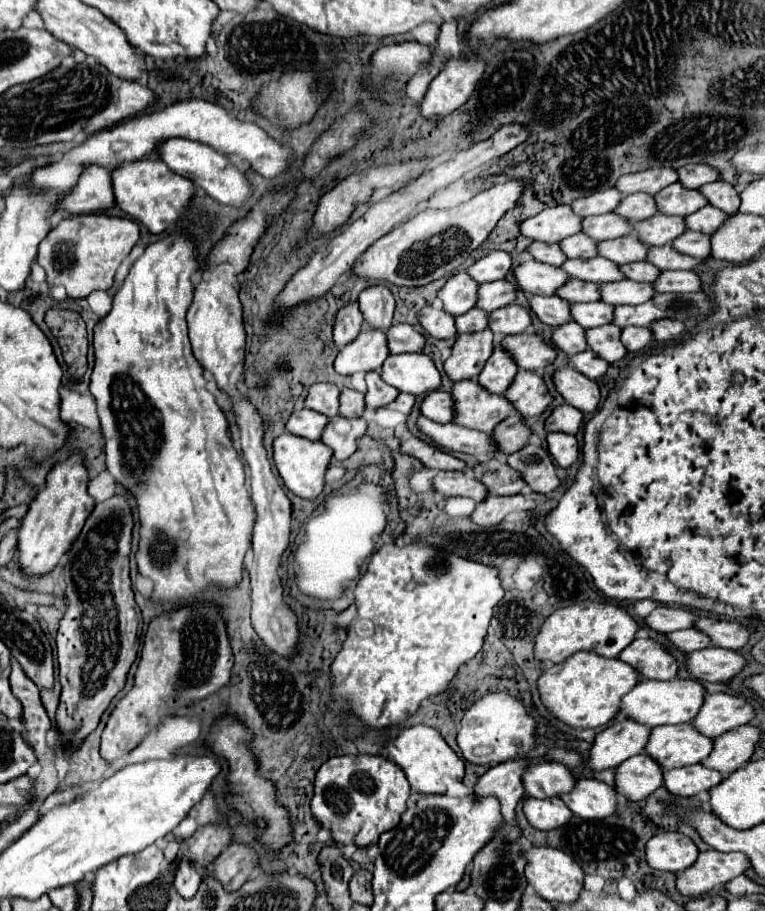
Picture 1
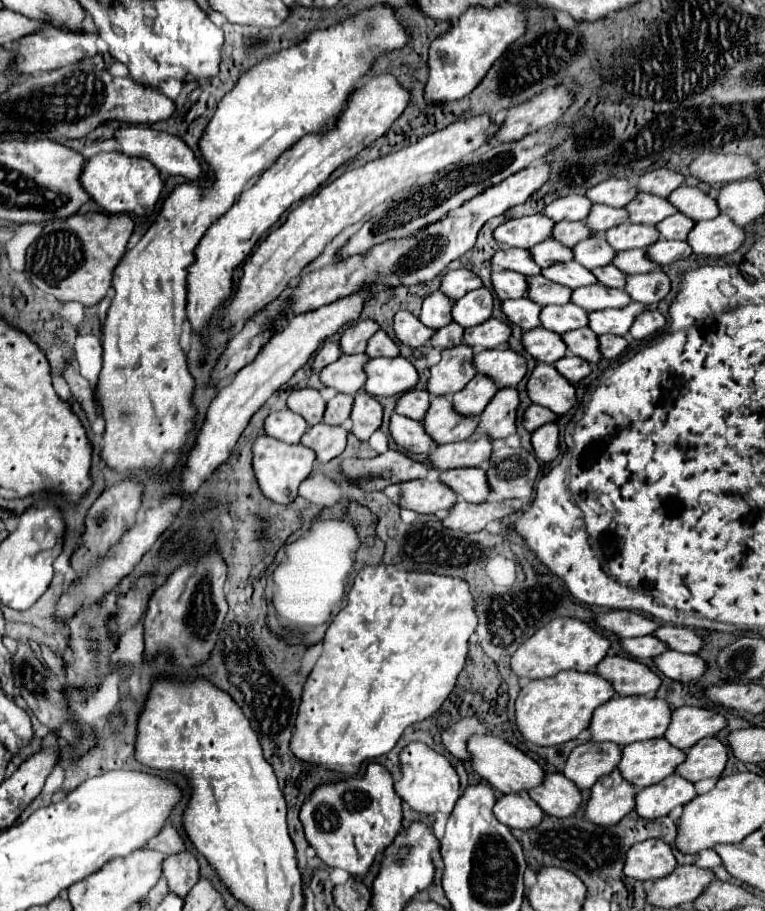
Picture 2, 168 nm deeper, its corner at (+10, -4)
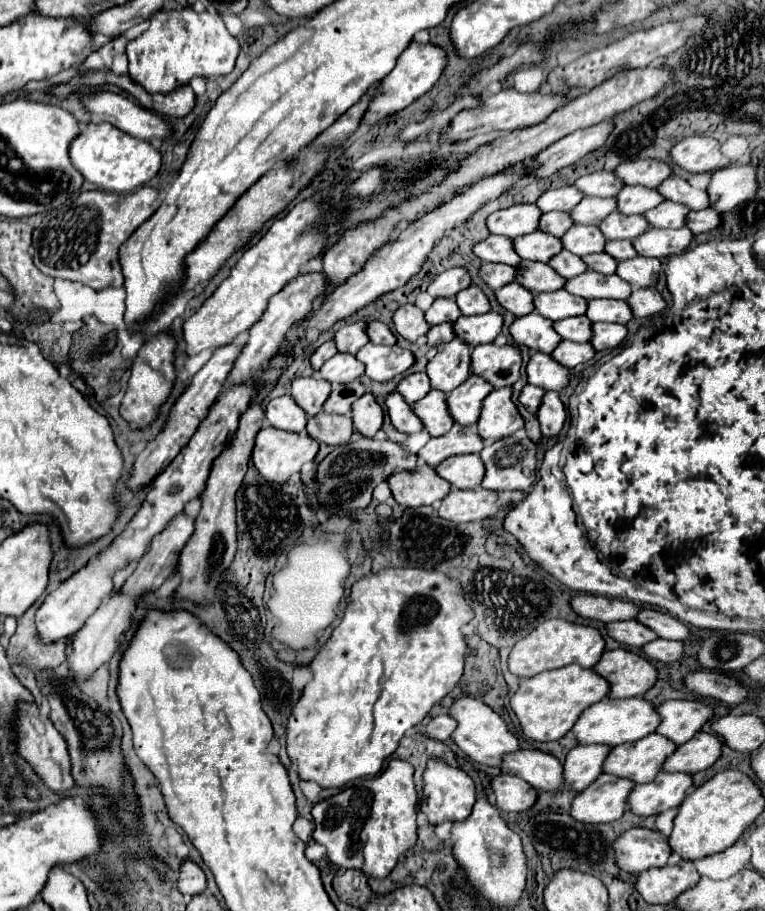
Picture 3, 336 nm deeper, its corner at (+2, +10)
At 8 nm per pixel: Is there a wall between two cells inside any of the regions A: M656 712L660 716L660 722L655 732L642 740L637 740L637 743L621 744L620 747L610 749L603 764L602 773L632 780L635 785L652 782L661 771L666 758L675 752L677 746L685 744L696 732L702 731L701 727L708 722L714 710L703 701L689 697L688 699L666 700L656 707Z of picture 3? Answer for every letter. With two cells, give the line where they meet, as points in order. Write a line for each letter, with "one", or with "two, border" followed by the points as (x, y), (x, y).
A: two, border (655, 732), (664, 735), (676, 746)

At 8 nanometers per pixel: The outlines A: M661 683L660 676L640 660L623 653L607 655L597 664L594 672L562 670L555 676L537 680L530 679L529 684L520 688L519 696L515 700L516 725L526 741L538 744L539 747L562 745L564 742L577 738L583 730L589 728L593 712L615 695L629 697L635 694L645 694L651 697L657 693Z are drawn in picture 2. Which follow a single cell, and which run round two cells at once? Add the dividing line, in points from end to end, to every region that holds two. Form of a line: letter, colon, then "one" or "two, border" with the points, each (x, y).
A: two, border (595, 673), (604, 677), (612, 685), (616, 694)

